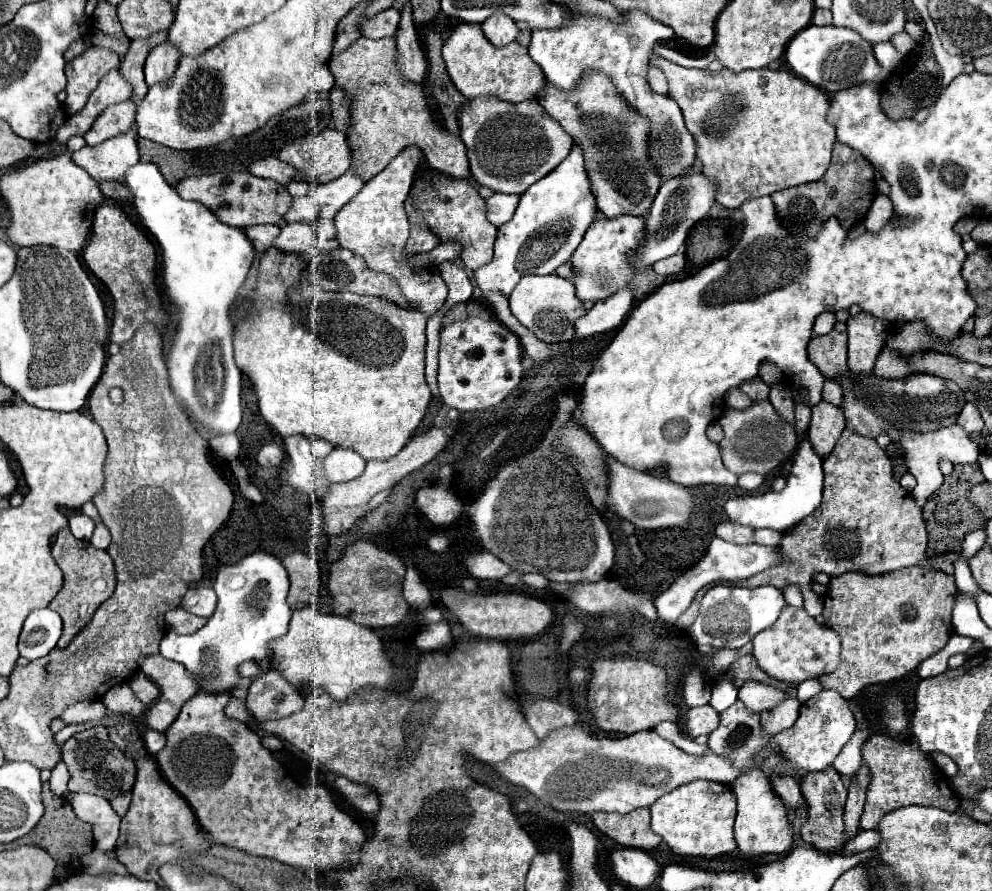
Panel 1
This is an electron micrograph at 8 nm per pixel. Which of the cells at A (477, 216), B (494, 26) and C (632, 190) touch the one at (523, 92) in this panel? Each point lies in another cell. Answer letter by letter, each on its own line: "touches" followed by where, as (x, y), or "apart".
A: apart
B: touches (490, 41)
C: touches (542, 89)

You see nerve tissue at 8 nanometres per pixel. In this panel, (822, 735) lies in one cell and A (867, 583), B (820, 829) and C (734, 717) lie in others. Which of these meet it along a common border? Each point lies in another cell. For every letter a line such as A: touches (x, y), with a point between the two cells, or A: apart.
A: touches (838, 692)
B: touches (819, 770)
C: touches (785, 756)

